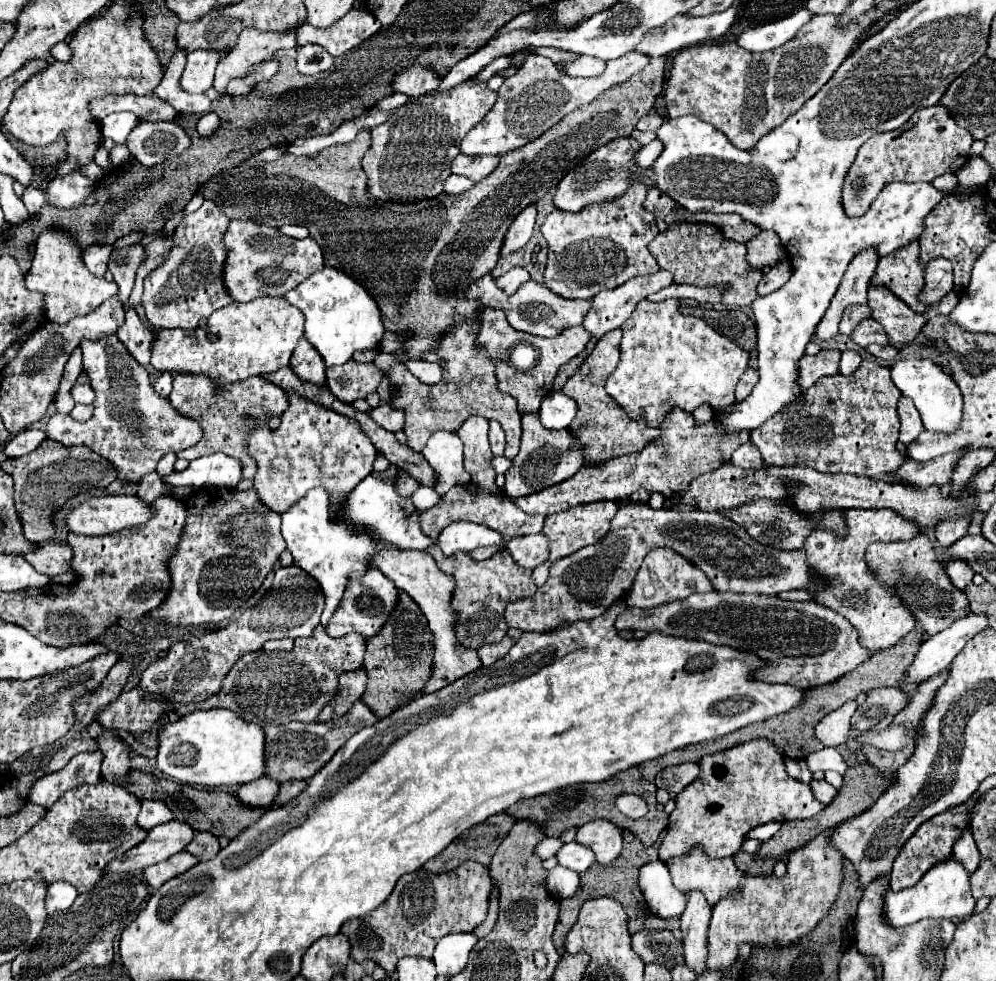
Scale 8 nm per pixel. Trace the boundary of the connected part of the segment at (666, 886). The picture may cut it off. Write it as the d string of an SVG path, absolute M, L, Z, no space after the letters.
M651 861L641 867L639 887L655 915L681 917L685 911L685 895L673 885L669 869L663 861Z

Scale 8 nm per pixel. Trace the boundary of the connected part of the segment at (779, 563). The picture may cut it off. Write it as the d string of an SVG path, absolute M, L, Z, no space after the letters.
M631 501L627 505L621 505L617 515L611 521L609 533L595 545L575 551L569 557L557 559L551 563L549 577L545 585L541 585L535 593L535 597L519 599L507 605L505 609L505 623L509 627L517 627L521 631L537 631L547 633L563 623L575 623L575 621L587 621L603 615L613 603L625 599L629 593L629 587L633 585L633 579L641 567L641 559L657 547L673 549L685 559L689 559L697 569L701 569L709 581L713 583L715 591L719 593L765 593L765 595L777 595L781 591L791 589L809 589L813 585L813 579L809 575L809 567L805 561L805 551L767 551L765 545L757 543L741 525L733 523L731 519L725 519L721 513L705 513L705 511L677 511L677 509L651 509L649 503L637 503Z

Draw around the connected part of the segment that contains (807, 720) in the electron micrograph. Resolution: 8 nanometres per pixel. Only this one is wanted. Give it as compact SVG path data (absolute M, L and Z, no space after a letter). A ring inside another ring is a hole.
M917 623L913 627L913 631L909 635L905 635L905 639L901 639L901 643L897 643L897 647L889 649L889 651L877 651L873 653L867 661L863 661L859 667L855 667L851 673L839 677L833 683L821 685L817 689L809 689L805 693L805 701L803 705L797 707L797 711L789 711L785 715L777 715L773 719L767 719L763 723L755 723L749 729L753 731L755 737L761 737L761 725L767 725L767 739L777 747L777 751L781 751L783 757L793 757L793 759L805 759L809 753L823 749L823 743L815 737L815 725L831 711L835 711L837 707L841 707L847 701L857 699L859 693L869 693L871 689L877 687L897 687L901 681L905 681L907 669L915 659L915 653L919 651L919 645L925 637L925 629L921 627L921 623Z

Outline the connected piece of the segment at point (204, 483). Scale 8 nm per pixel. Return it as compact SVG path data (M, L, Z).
M213 453L189 463L181 473L167 475L163 483L173 487L233 487L241 481L241 463L225 453Z

